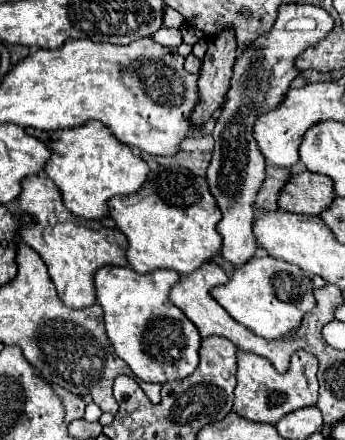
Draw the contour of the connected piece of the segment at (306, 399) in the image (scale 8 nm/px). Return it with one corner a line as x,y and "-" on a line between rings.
238,351
238,361
236,361
238,369
236,369
236,391
234,391
234,413
254,421
254,423
278,423
284,415
302,409
302,407
310,407
316,405
318,399
318,379
316,379
316,371
318,371
318,361
306,353
306,351
298,351
294,353
292,361
290,361
290,369
288,373
278,373
268,359
262,359
260,355
254,353
246,353
246,351

